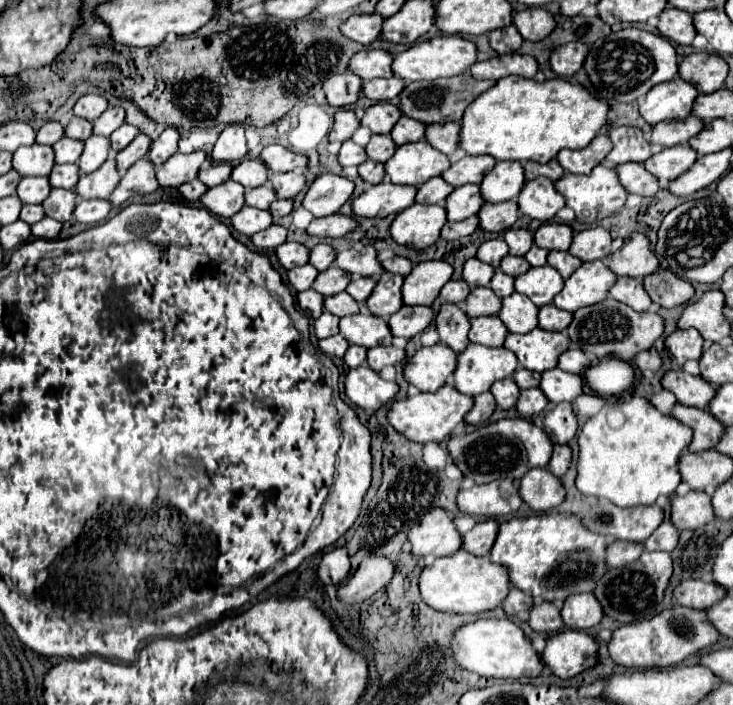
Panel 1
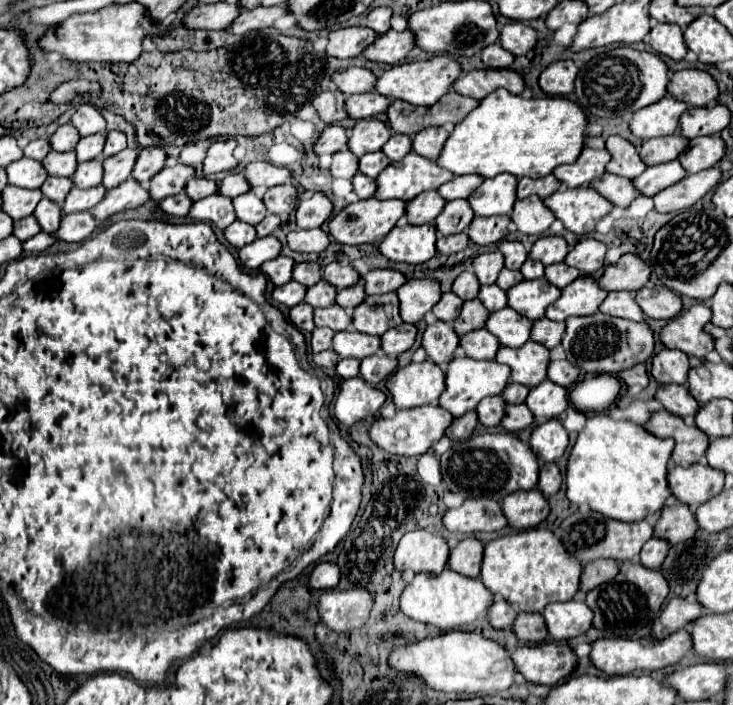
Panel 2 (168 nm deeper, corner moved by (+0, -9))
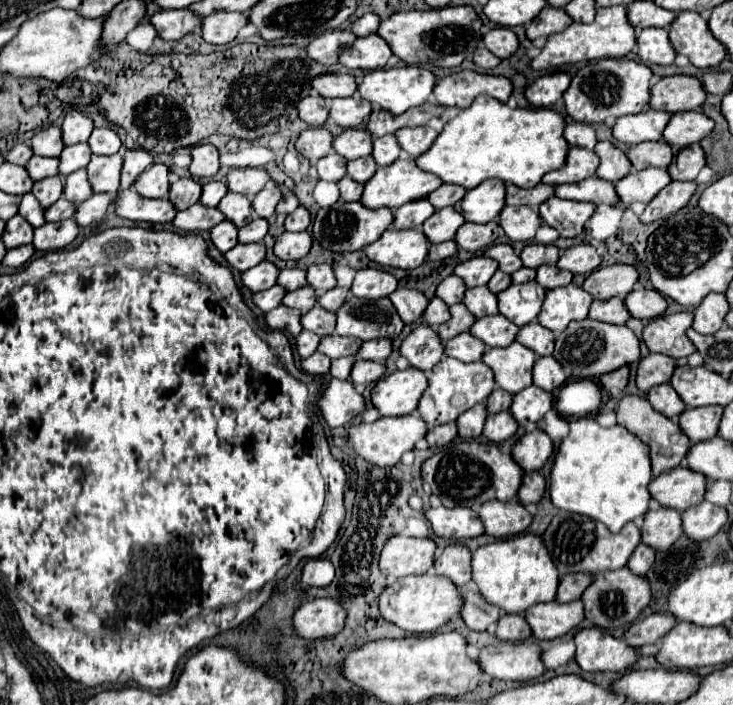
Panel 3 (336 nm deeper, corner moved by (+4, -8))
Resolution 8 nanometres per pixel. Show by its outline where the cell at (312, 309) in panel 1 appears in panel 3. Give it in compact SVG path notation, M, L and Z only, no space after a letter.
M280 305L278 309L272 309L266 315L266 321L268 321L268 327L270 329L286 331L286 333L292 333L296 337L302 331L300 317L302 317L300 309L288 309L286 305Z

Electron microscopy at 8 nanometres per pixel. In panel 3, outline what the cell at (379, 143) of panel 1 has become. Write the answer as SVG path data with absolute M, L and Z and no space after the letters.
M372 155L360 157L356 161L348 161L348 175L358 183L366 183L376 173L376 167L378 165L376 165Z

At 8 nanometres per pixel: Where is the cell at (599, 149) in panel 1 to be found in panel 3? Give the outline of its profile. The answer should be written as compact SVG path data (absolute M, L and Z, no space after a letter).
M572 147L568 151L566 165L556 169L556 171L546 173L542 177L542 181L550 183L550 185L576 183L576 181L592 177L596 173L596 169L598 169L598 163L600 163L600 159L596 157L594 151L588 151L588 149L582 149L582 147Z

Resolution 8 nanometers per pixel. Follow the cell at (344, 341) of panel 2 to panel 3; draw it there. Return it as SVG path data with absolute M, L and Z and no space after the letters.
M328 335L320 341L318 351L328 355L330 359L346 357L346 355L356 355L360 351L362 341L356 341L352 337L340 337L340 335Z

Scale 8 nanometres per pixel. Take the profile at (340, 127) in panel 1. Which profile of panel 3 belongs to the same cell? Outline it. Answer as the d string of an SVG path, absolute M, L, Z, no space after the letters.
M312 127L300 133L296 141L296 149L306 157L306 159L322 159L332 151L332 133L324 127Z

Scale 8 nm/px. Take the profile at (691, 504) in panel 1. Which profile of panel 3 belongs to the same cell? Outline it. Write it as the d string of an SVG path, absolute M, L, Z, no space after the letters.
M670 507L648 511L642 525L642 541L656 551L666 551L682 535L682 513Z

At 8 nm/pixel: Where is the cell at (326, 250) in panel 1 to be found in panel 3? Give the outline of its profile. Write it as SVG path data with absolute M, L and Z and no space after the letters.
M290 267L290 269L284 269L278 277L278 285L286 287L288 291L294 291L294 289L300 289L304 285L308 285L306 281L306 271L300 269L300 267Z

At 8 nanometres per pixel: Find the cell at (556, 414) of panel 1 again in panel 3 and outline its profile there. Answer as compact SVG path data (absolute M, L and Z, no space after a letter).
M534 429L518 439L518 445L514 445L512 449L512 457L524 471L538 471L550 459L552 451L554 445L548 433L542 429Z

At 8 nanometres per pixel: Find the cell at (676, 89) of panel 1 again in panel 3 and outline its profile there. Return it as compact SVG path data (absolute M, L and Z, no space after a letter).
M646 109L638 115L624 115L616 121L612 133L618 141L634 145L642 141L656 141L662 139L664 125L668 125L672 113Z

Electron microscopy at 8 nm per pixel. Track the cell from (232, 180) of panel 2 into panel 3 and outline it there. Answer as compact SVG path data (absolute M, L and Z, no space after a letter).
M212 181L212 183L206 183L202 187L202 197L200 197L200 203L206 205L206 207L216 207L220 203L220 199L228 193L226 189L226 183L224 181Z

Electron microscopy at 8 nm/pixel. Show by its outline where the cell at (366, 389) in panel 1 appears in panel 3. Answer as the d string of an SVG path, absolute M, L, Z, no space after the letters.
M330 379L322 399L318 401L320 411L330 427L340 427L350 423L356 415L366 409L364 397L354 389L352 381Z

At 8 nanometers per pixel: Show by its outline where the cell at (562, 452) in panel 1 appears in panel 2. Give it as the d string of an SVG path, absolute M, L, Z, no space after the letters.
M554 462L552 464L540 464L540 478L538 478L538 486L536 488L546 498L550 498L560 490L560 484L562 484L562 476L560 476L558 466Z

